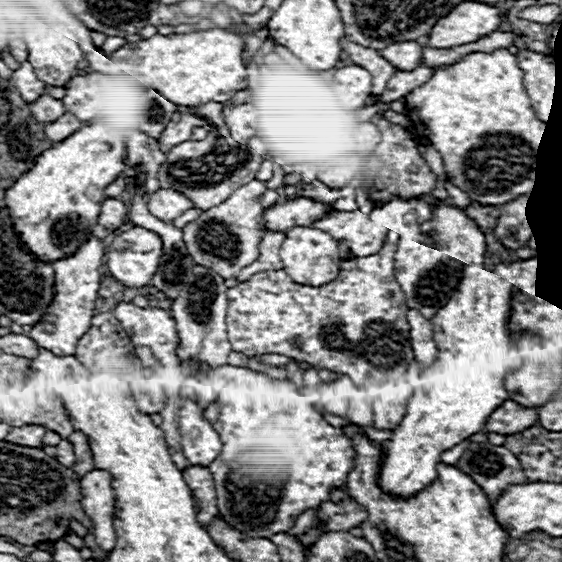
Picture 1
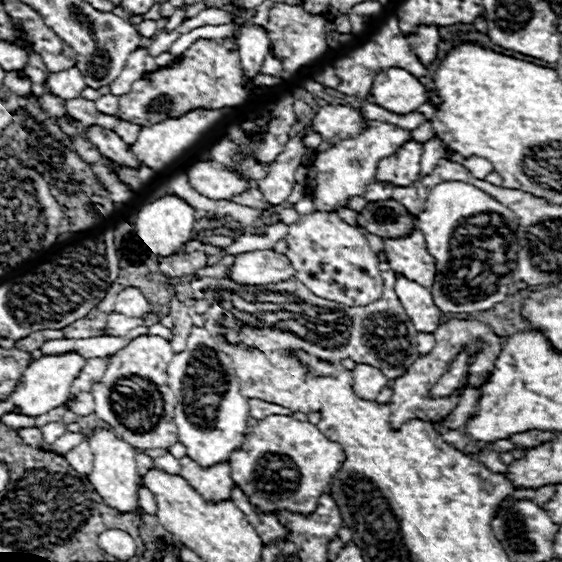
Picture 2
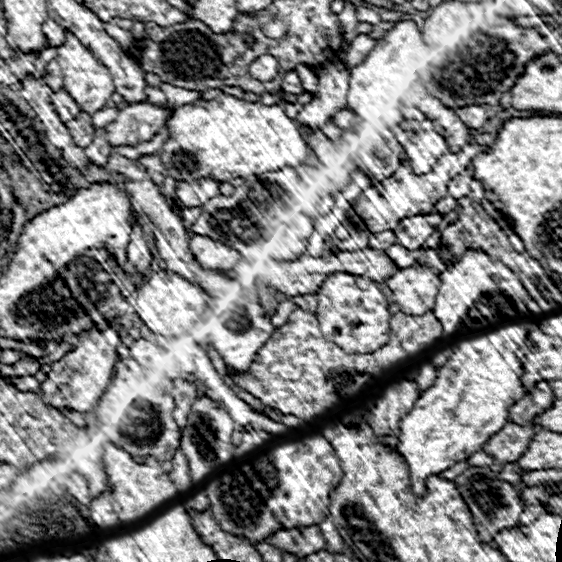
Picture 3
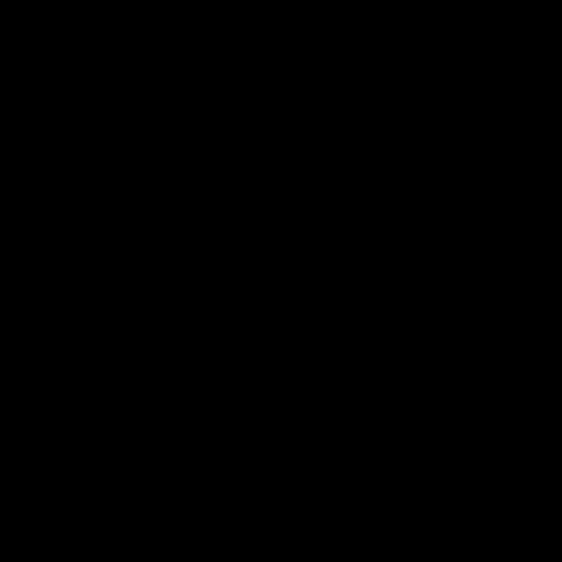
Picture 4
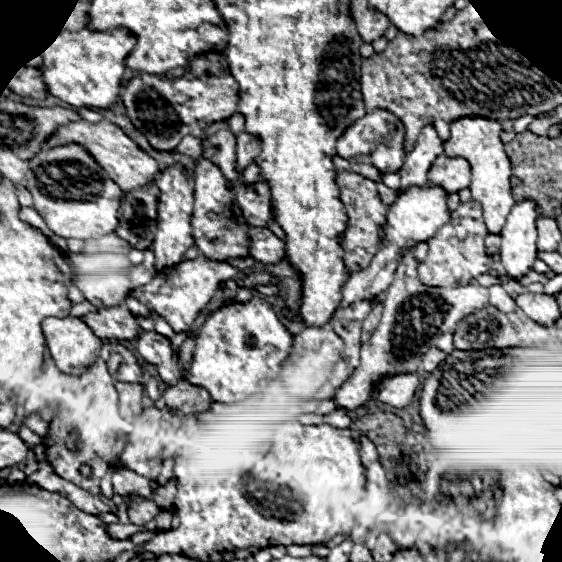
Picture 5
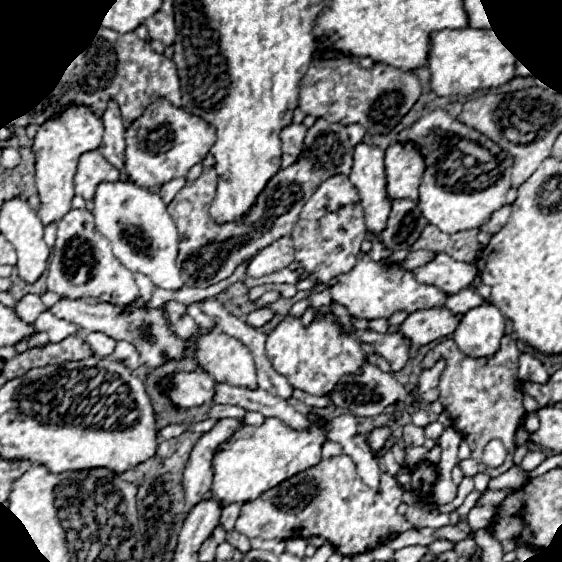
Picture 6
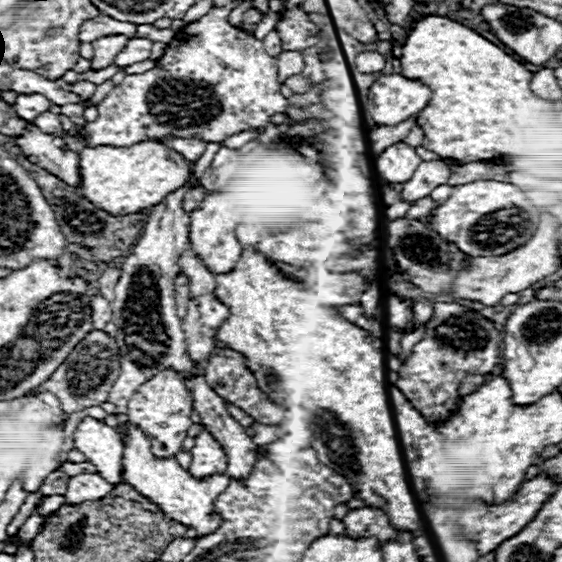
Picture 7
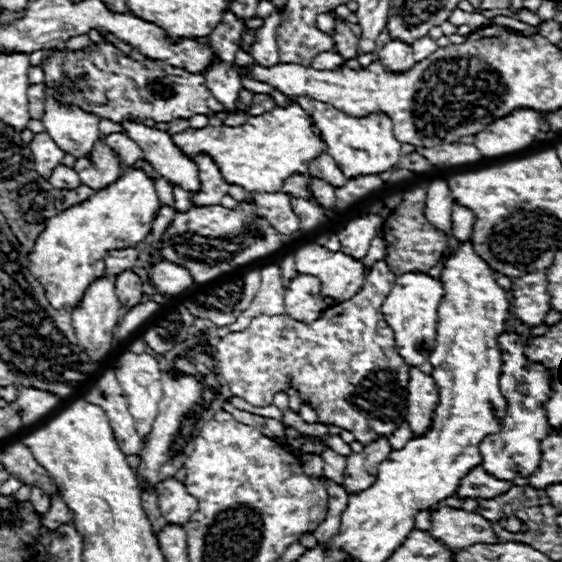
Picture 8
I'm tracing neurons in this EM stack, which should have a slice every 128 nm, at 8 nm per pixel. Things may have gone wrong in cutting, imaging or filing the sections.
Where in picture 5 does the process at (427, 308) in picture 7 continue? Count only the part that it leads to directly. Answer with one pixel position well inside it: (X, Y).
(190, 145)

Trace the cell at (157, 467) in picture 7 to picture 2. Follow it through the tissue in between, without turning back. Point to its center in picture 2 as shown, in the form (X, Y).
(219, 532)

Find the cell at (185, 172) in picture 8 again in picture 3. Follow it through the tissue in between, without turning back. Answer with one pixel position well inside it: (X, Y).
(130, 81)

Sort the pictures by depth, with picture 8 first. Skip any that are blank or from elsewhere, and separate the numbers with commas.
8, 1, 3, 2, 6, 5, 7

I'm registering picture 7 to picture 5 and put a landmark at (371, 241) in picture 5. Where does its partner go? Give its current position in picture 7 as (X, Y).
(233, 377)

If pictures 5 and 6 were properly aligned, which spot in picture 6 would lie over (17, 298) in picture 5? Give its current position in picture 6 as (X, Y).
(538, 285)

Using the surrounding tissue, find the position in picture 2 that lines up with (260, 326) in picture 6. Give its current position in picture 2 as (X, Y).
(220, 214)

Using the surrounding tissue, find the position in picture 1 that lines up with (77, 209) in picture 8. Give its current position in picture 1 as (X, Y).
(61, 147)

